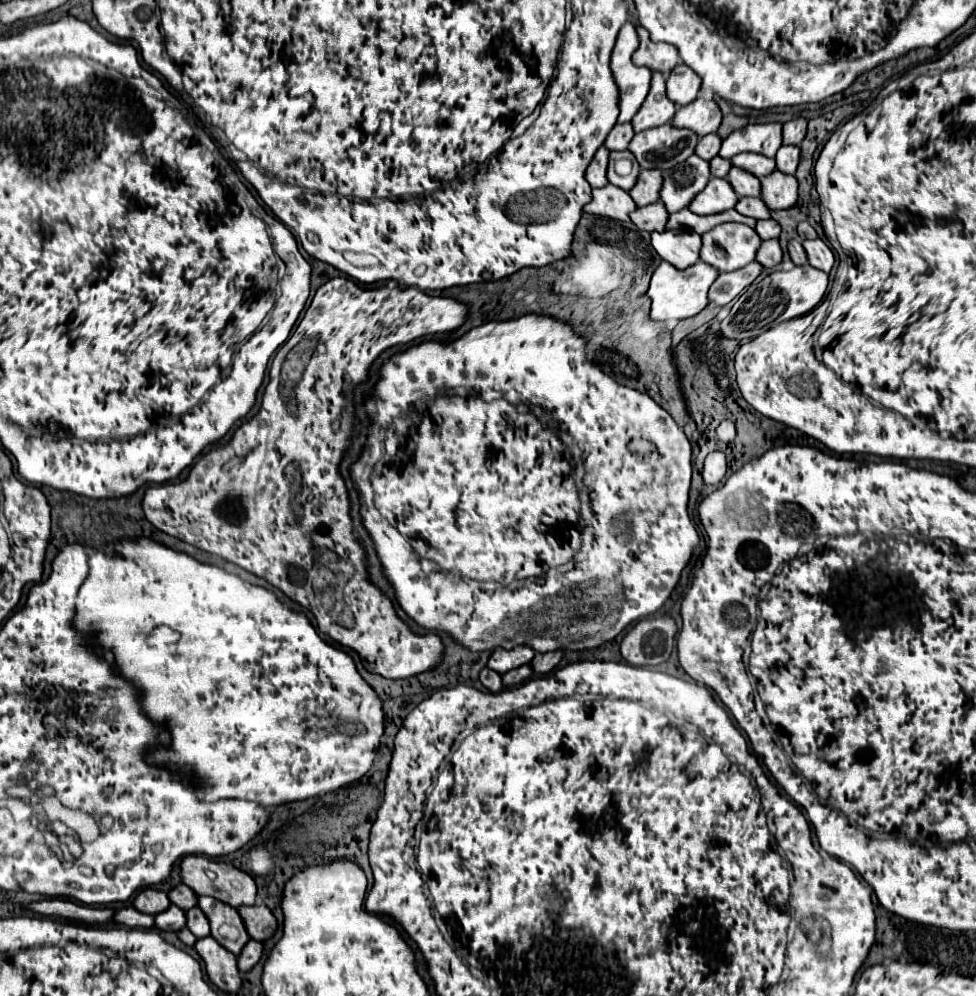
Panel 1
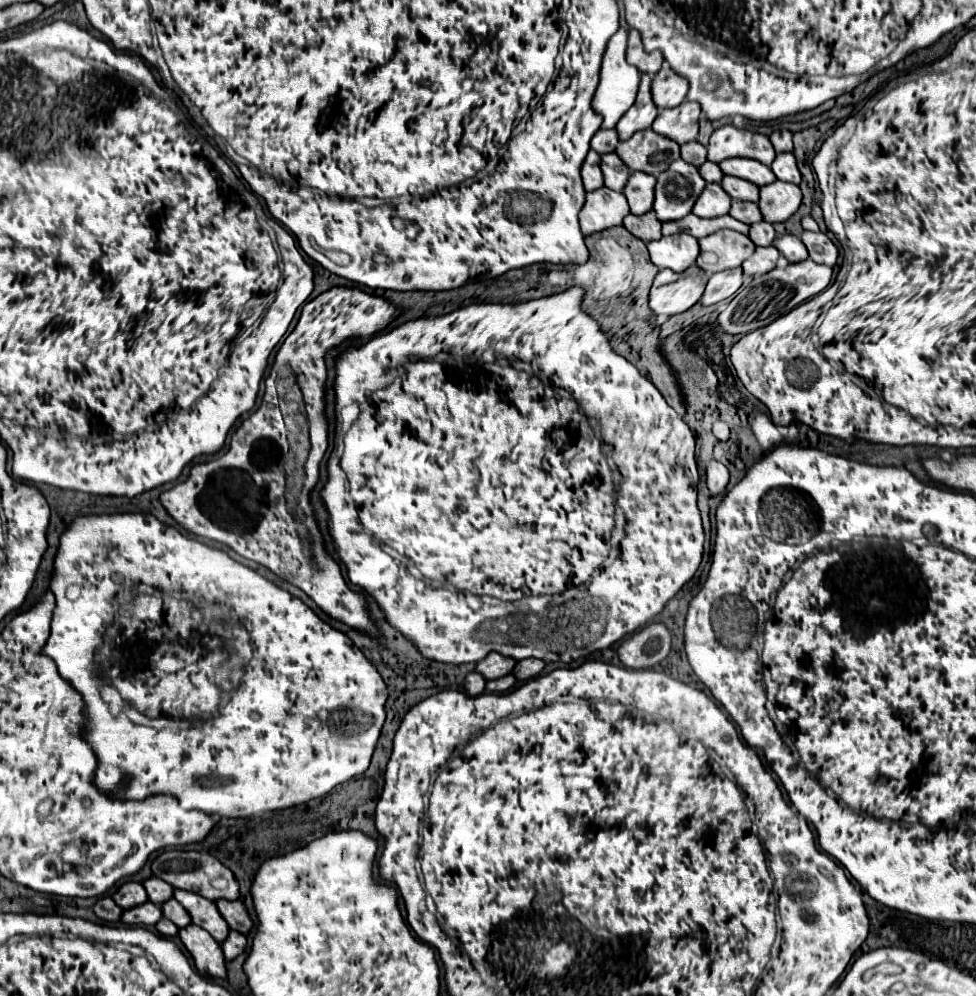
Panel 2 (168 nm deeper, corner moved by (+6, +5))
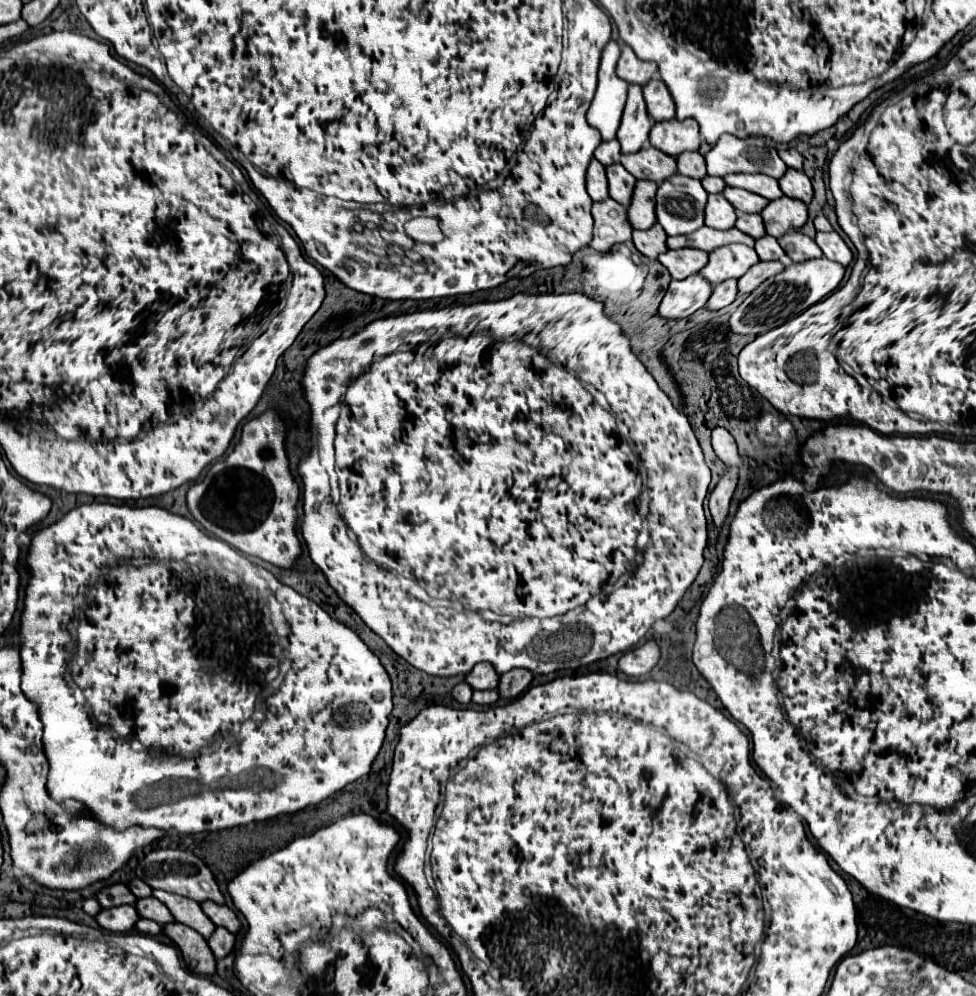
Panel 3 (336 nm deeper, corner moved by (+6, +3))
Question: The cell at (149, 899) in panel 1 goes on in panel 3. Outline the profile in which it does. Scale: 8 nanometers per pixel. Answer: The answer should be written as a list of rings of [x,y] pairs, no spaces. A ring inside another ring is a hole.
[[[112,884],[102,888],[96,894],[98,902],[102,908],[112,908],[112,906],[122,906],[122,904],[134,904],[136,898],[132,896],[132,892],[128,890],[126,884]]]

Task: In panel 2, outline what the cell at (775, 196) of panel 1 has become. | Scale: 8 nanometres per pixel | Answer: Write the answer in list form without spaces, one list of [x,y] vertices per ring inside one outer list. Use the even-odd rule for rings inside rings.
[[[770,182],[760,188],[758,206],[766,222],[784,222],[788,220],[800,206],[802,192],[796,184],[790,182]]]

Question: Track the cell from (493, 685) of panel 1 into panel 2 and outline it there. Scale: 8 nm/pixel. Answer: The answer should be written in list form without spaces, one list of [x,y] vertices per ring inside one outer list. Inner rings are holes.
[[[472,672],[472,674],[466,676],[464,686],[466,686],[466,690],[468,690],[470,696],[474,696],[474,694],[482,694],[482,692],[484,692],[484,686],[486,686],[486,680],[484,680],[482,674]]]

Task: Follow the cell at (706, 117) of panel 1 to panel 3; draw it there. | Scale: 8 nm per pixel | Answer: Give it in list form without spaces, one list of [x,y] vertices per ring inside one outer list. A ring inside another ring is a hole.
[[[666,120],[666,122],[656,122],[652,132],[650,132],[650,144],[658,148],[660,152],[666,152],[668,156],[678,156],[688,150],[698,150],[700,148],[700,130],[696,120]]]

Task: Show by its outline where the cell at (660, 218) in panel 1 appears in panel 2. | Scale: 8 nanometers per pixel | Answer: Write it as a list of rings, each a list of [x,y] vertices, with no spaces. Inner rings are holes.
[[[650,210],[648,214],[628,214],[628,218],[624,218],[624,226],[628,232],[632,232],[636,238],[650,242],[650,240],[658,240],[662,238],[660,232],[660,220],[656,218],[656,212]]]

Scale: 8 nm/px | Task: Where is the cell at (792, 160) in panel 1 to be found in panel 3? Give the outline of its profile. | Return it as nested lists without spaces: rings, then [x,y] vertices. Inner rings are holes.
[[[788,168],[786,174],[780,178],[780,188],[782,188],[782,192],[786,196],[790,196],[794,200],[800,200],[804,204],[812,202],[812,196],[814,196],[812,182],[810,182],[810,178],[804,172]]]

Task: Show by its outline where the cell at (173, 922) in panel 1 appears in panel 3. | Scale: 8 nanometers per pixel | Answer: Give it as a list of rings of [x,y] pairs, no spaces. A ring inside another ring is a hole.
[[[116,906],[106,908],[100,914],[96,914],[96,922],[110,932],[130,932],[140,916],[136,914],[134,906]]]

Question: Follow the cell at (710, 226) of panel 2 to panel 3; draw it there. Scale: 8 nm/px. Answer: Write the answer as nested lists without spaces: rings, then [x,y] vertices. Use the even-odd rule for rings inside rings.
[[[702,226],[700,230],[686,234],[686,236],[670,236],[668,248],[680,250],[680,248],[698,248],[704,252],[712,252],[724,244],[746,244],[754,246],[754,238],[750,238],[744,232],[738,232],[736,228],[730,230],[712,230],[708,226]]]

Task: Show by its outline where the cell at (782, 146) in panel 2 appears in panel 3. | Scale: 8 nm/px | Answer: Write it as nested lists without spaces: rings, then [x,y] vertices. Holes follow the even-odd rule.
[[[788,148],[788,150],[780,150],[780,158],[794,170],[802,170],[802,156],[798,150]]]

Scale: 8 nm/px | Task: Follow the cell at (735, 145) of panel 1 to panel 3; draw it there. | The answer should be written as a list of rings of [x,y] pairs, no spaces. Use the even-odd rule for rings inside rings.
[[[724,134],[718,144],[706,154],[708,174],[724,178],[726,174],[766,174],[772,178],[784,176],[788,166],[778,156],[776,144],[770,138],[736,138]]]

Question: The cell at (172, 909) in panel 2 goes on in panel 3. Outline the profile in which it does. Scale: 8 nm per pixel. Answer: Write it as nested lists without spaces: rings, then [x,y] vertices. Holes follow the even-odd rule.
[[[148,896],[148,898],[140,898],[136,900],[136,912],[140,918],[150,918],[158,924],[170,924],[174,922],[174,916],[168,912],[168,908],[164,904],[160,904],[160,900]]]

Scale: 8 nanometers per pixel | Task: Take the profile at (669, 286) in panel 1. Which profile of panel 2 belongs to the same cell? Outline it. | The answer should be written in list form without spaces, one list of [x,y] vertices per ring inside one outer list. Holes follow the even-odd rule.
[[[692,264],[688,270],[676,274],[672,270],[658,270],[650,288],[650,308],[658,316],[674,316],[692,308],[708,282],[708,274]]]

